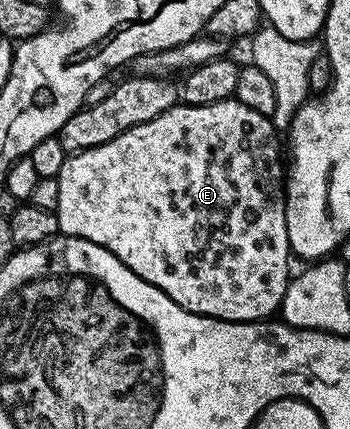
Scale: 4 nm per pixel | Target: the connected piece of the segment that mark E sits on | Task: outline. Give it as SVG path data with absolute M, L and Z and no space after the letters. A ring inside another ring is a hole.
M231 98L224 102L212 102L212 106L192 106L179 102L160 114L160 118L152 118L152 122L136 126L120 134L120 138L112 138L112 142L104 142L104 146L67 155L56 178L60 186L60 202L56 209L58 231L64 236L84 238L88 242L96 242L96 246L104 246L104 250L120 258L120 262L124 262L132 274L144 278L144 282L168 294L172 302L198 316L211 316L217 320L269 320L281 309L286 287L292 279L292 253L286 225L284 148L278 145L278 137L280 132L274 127L271 117L248 110L248 106L239 100Z

